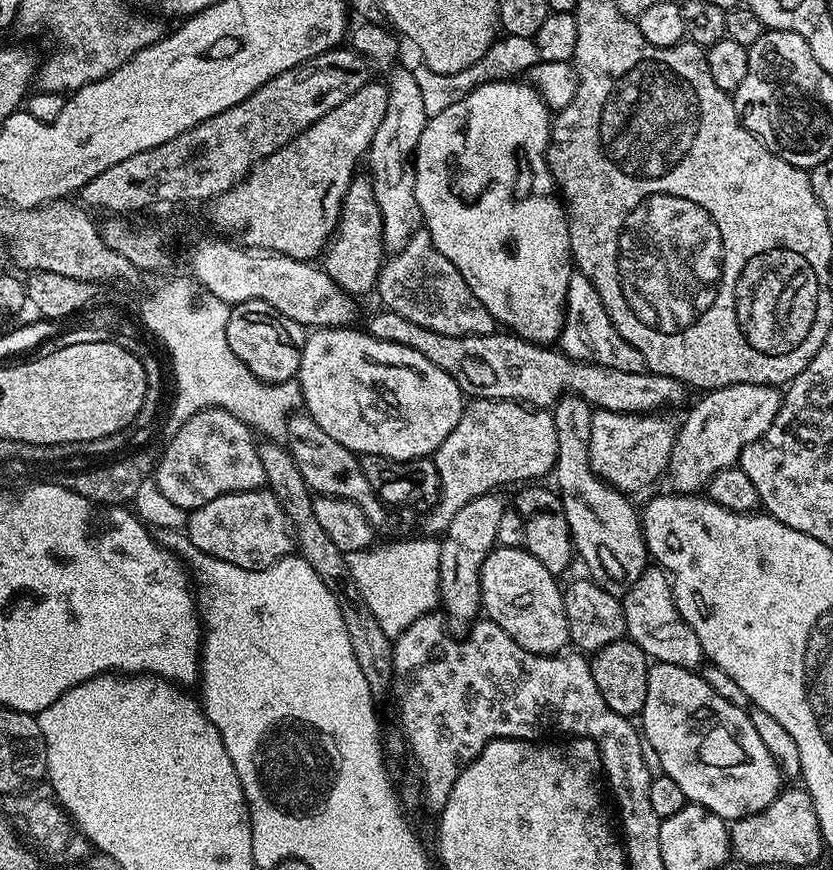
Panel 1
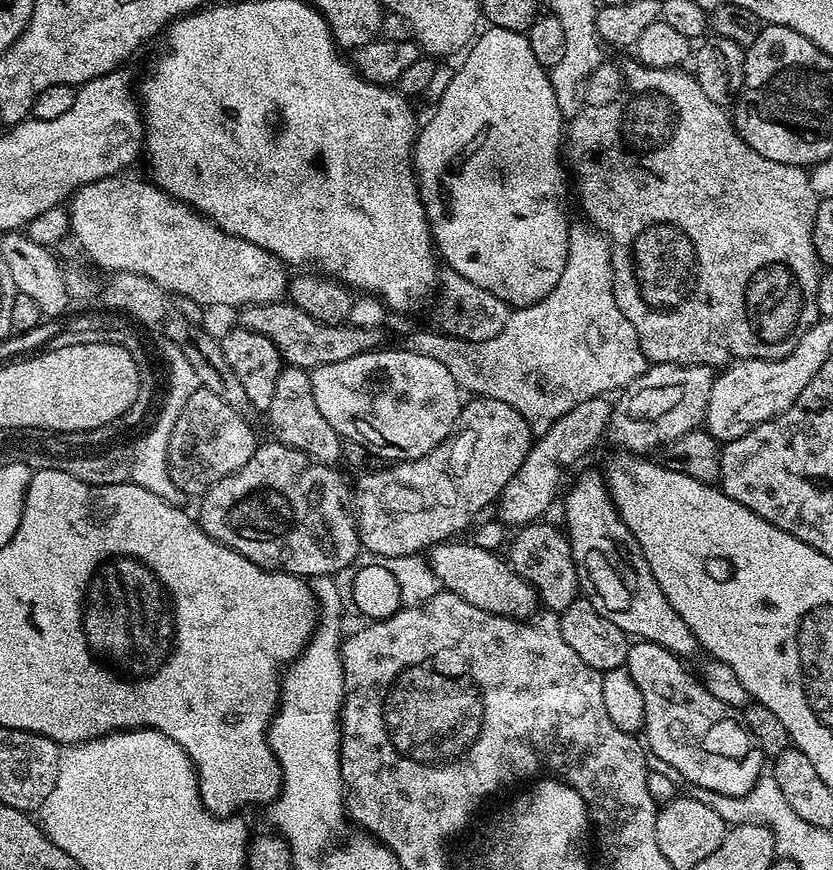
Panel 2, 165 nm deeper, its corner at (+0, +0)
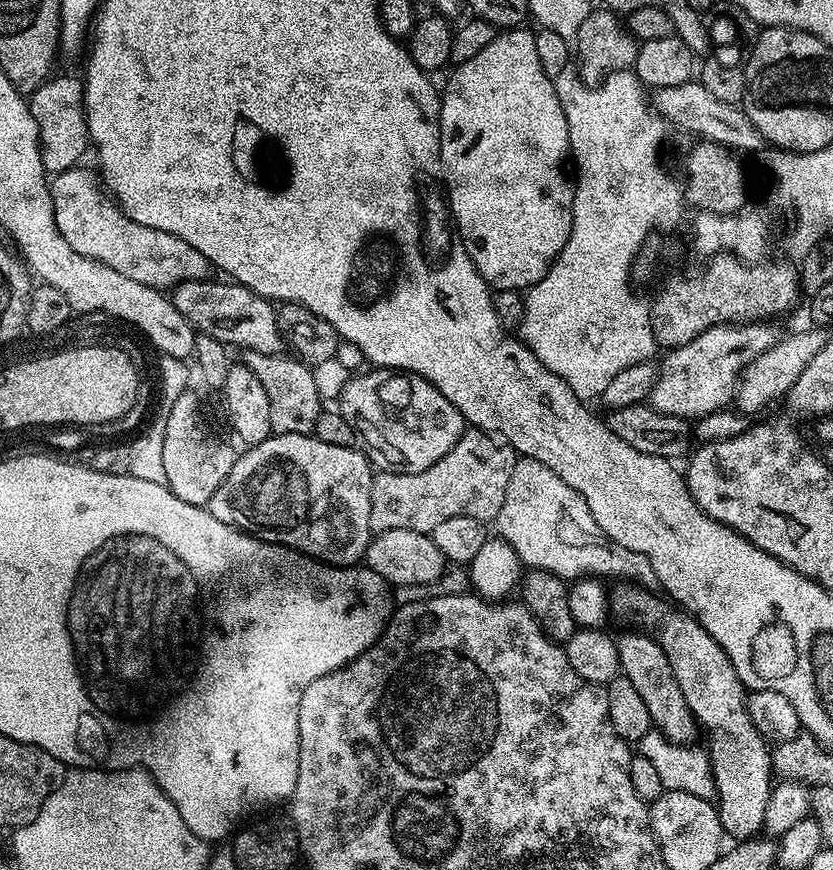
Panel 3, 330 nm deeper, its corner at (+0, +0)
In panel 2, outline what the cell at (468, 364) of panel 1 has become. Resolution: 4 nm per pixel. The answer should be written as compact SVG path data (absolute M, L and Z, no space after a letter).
M290 302L250 304L239 309L238 316L239 327L265 335L279 350L283 363L293 368L311 370L330 362L346 362L346 358L354 358L381 347L381 333L375 328L355 328L347 322L323 324Z

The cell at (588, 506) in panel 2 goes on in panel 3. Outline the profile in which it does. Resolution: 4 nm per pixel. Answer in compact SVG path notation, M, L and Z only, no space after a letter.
M620 582L616 589L610 592L610 608L620 620L633 624L633 629L647 634L662 646L662 654L670 662L670 670L674 670L674 678L678 678L678 687L682 690L682 698L690 706L692 717L696 719L701 729L708 731L708 744L706 751L708 760L712 764L712 781L716 783L716 799L720 821L725 833L732 836L733 841L750 840L763 829L766 818L766 806L770 802L770 794L774 783L772 768L772 753L769 741L764 739L762 733L754 726L748 713L748 692L743 682L738 678L738 670L726 658L726 650L706 634L700 623L687 612L674 607L663 595L655 596L655 591L649 590L643 584L635 582Z

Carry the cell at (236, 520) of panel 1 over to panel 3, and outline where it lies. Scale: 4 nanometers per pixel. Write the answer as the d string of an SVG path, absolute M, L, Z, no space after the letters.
M271 434L262 443L245 447L243 451L237 455L234 470L230 470L226 482L222 482L218 490L214 490L214 498L210 498L210 502L206 505L208 511L214 514L214 518L218 518L218 522L226 522L226 526L236 528L240 532L247 532L248 535L256 536L259 540L281 544L284 548L294 548L297 552L303 552L304 555L311 556L312 559L319 560L322 564L332 564L336 568L351 568L363 561L364 551L367 550L368 542L374 535L370 526L370 494L372 493L374 465L368 461L368 457L359 447L330 446L330 442L322 442L314 434L311 436Z

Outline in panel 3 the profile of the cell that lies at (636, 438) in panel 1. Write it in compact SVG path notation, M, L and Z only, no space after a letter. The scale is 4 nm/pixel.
M749 322L747 324L719 324L694 338L694 342L686 342L686 346L678 346L667 353L668 356L658 368L656 385L652 388L650 403L656 411L671 416L681 416L684 420L695 422L701 416L709 416L715 412L725 411L735 401L736 386L740 376L762 354L773 348L778 341L777 325L772 322Z

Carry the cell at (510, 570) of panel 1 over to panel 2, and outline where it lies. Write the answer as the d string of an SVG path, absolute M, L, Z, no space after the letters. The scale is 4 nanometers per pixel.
M453 538L434 545L427 553L427 562L443 591L458 594L458 598L470 602L470 606L478 606L478 610L490 610L492 614L499 616L528 620L537 615L538 599L535 589L530 582L519 576L503 555L500 557L495 551L483 549L477 542L459 544L460 542Z

